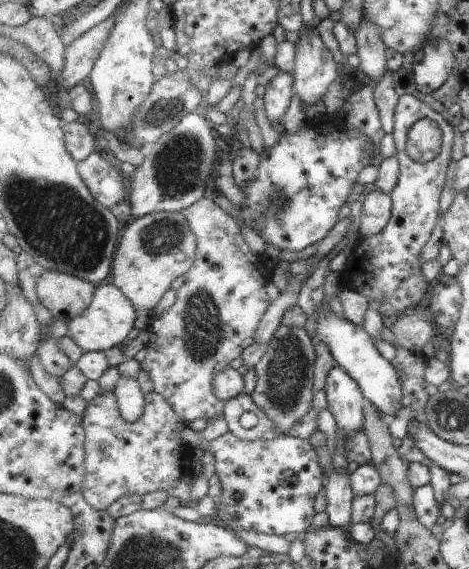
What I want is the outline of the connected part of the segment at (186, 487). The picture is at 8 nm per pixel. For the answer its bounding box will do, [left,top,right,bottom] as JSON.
[81,389,200,511]

